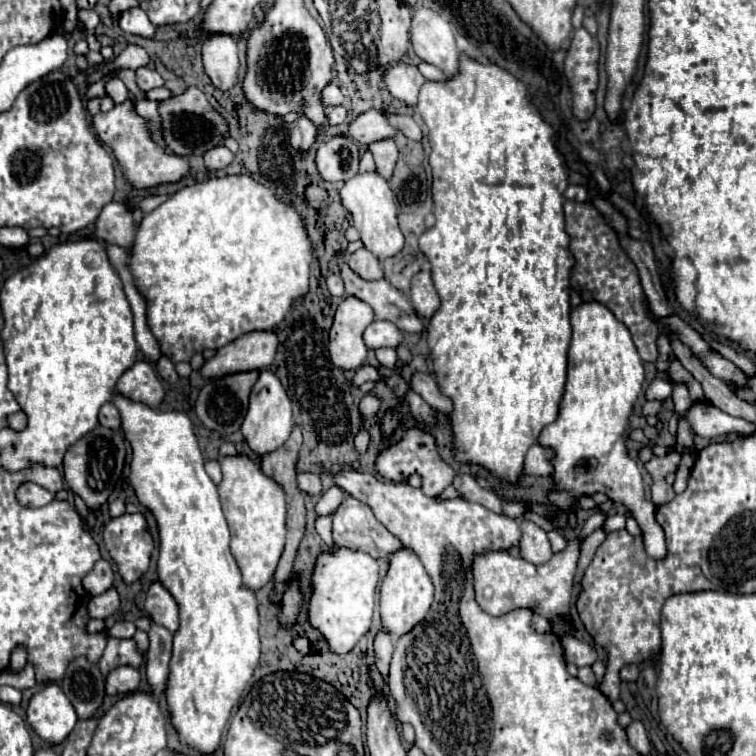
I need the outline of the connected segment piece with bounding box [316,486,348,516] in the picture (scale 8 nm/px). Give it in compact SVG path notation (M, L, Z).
M332 486L332 488L326 490L326 492L322 494L322 498L318 500L318 504L316 504L316 512L318 512L320 516L322 516L322 514L330 514L330 512L334 512L334 510L342 504L344 498L348 498L348 494L346 494L342 488Z

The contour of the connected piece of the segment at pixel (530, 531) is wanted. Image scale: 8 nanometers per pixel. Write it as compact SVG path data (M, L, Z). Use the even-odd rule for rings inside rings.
M522 520L520 524L522 538L518 542L518 550L522 558L534 558L534 562L548 562L552 558L552 548L548 546L548 534L530 520Z

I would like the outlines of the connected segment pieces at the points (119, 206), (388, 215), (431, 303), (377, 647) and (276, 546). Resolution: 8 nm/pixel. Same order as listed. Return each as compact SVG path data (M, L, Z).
M122 202L106 204L96 220L94 234L110 244L118 244L130 250L136 236L132 212Z
M378 172L358 174L346 180L344 188L340 190L340 196L342 196L342 204L352 214L352 222L360 232L360 240L374 256L378 256L380 262L396 256L404 248L404 236L398 226L398 210L396 210L394 194L388 182Z
M422 270L412 278L410 300L412 300L412 306L414 306L416 314L426 318L426 320L432 318L432 314L438 310L440 298L436 294L436 288L432 284L432 276L430 276L428 270Z
M380 630L374 638L374 654L376 654L376 668L380 670L382 678L388 680L388 668L390 668L390 658L394 652L394 638Z
M226 456L222 462L222 482L218 486L218 494L220 494L220 502L228 520L228 528L230 528L230 552L240 568L242 574L242 584L246 584L246 588L250 588L252 592L264 588L276 570L276 564L280 560L282 548L284 548L284 536L286 536L286 500L284 500L284 490L280 488L280 484L276 484L272 478L264 476L262 470L254 464L252 458L248 456Z

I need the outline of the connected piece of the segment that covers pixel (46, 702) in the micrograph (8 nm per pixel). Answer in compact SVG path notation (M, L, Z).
M46 684L38 694L34 694L26 716L32 730L50 744L64 742L78 722L70 700L58 684Z

